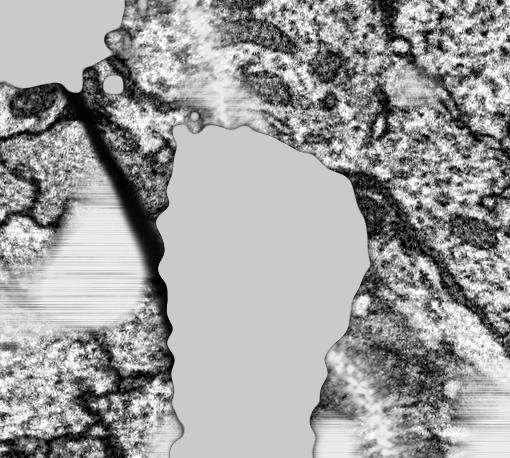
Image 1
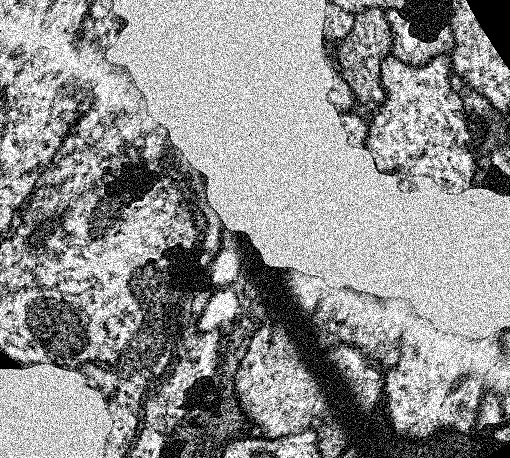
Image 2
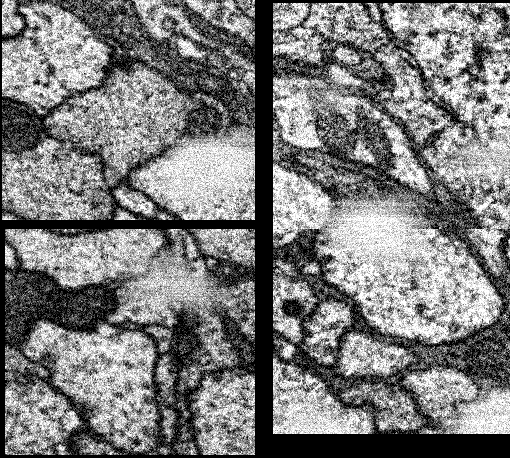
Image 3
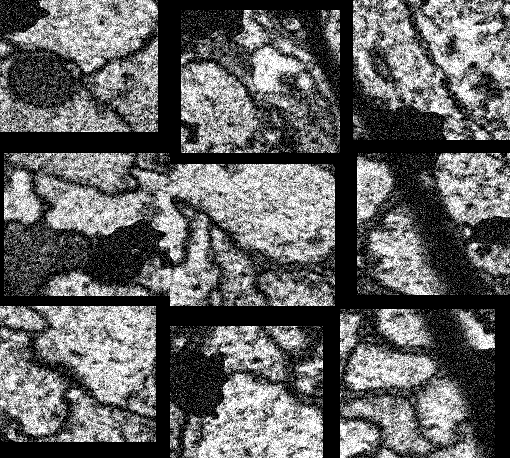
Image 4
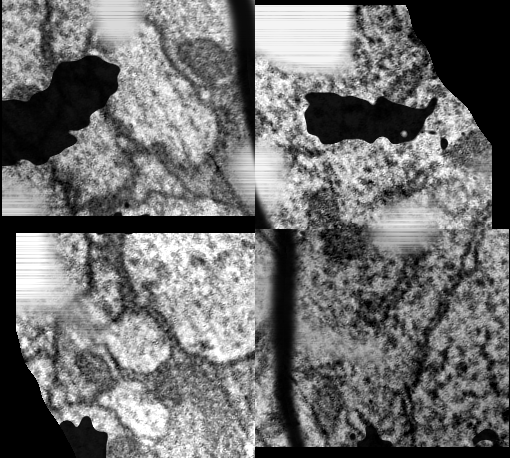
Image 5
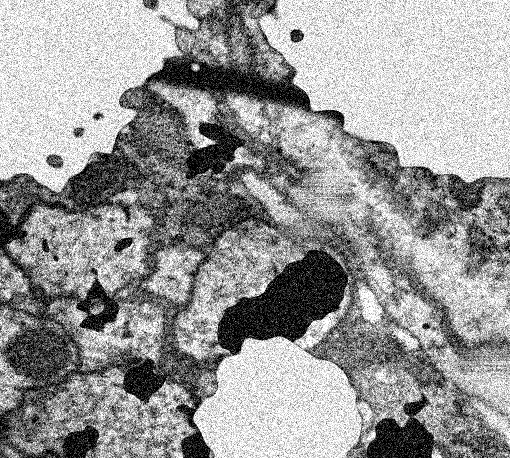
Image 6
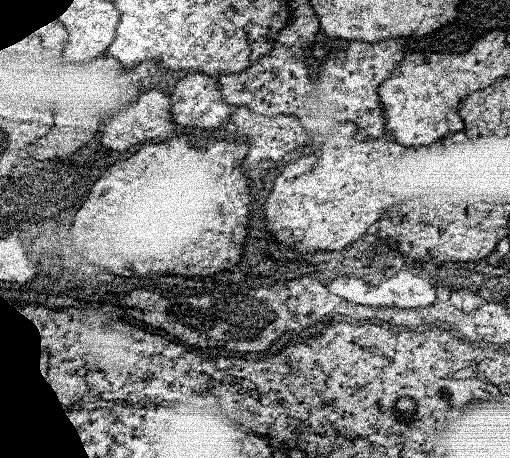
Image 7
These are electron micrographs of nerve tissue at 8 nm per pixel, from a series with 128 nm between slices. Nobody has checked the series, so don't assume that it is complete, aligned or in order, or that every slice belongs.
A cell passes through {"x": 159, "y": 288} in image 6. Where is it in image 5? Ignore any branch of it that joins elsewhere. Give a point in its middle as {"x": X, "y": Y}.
{"x": 151, "y": 174}

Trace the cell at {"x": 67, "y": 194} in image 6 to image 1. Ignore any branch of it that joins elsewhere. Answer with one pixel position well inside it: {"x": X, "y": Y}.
{"x": 75, "y": 160}

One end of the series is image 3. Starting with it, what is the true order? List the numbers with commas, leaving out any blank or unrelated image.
3, 4, 7, 2, 1, 5, 6

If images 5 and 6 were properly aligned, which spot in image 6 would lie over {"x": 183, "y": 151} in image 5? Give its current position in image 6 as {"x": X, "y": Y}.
{"x": 180, "y": 231}

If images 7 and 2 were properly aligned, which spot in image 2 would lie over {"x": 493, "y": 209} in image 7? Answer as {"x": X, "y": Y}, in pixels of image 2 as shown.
{"x": 278, "y": 410}

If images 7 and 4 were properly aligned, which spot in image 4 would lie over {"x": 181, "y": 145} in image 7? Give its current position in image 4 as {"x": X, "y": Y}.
{"x": 354, "y": 326}

